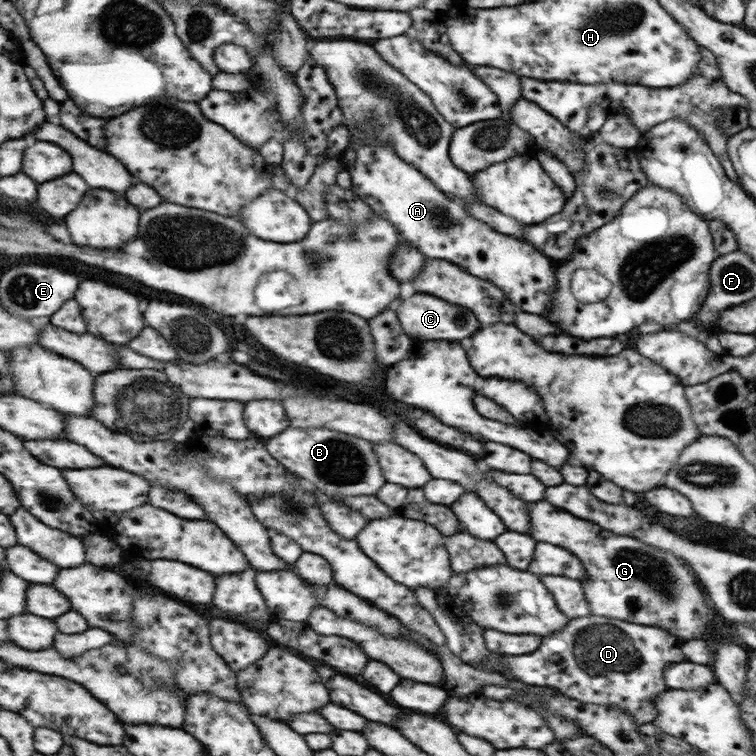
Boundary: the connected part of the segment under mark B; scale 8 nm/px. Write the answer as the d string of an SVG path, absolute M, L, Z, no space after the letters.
M326 427L288 428L280 436L265 442L272 458L304 482L328 496L372 496L386 484L382 465L374 444L363 437L352 436Z

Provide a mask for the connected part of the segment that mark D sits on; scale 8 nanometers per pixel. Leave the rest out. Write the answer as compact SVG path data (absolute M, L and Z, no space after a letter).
M594 616L571 619L572 624L556 636L546 636L532 654L524 656L504 656L504 660L494 662L496 672L510 672L516 680L532 686L551 687L564 695L584 703L594 703L620 707L628 715L635 717L635 724L640 726L653 722L656 718L655 698L667 691L666 670L671 665L686 661L682 651L683 641L678 640L666 629L655 625L642 625L622 620Z

